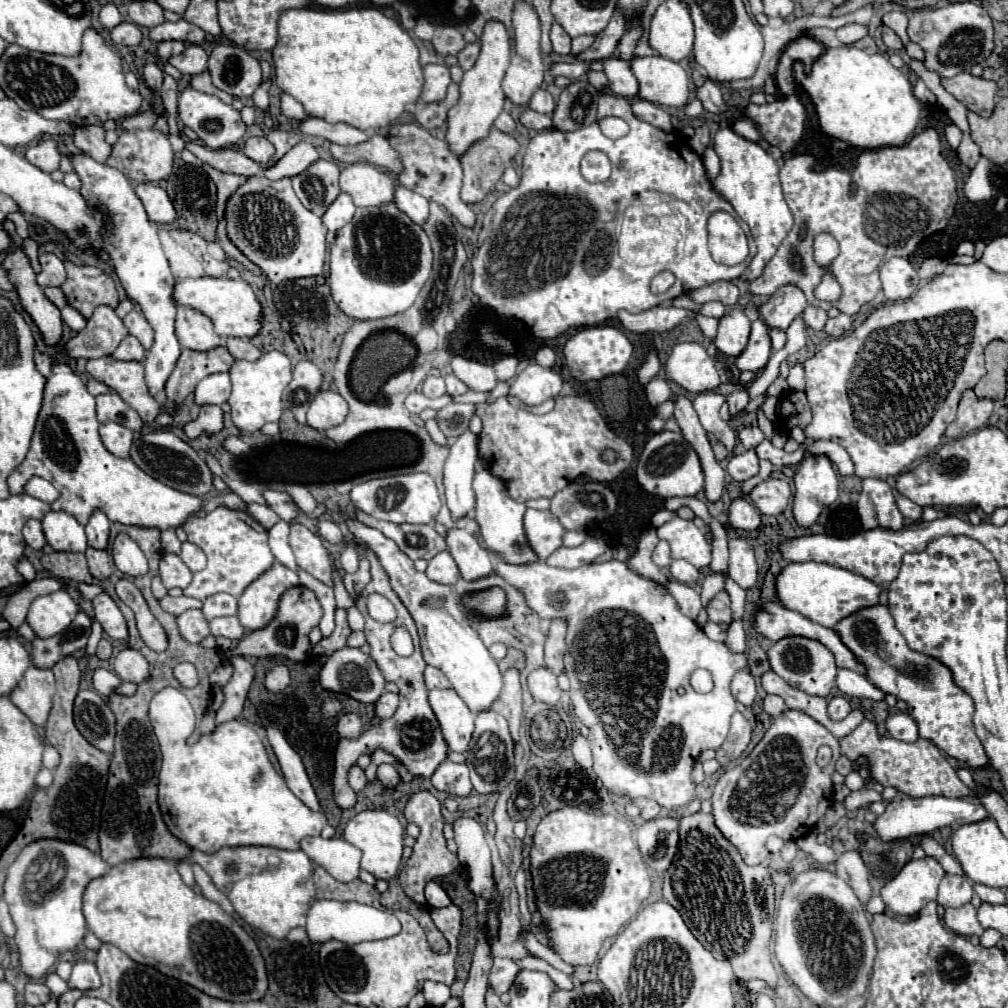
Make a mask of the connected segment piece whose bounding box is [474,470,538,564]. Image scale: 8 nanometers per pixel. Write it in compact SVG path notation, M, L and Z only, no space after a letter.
M482 470L474 478L474 492L476 492L476 508L474 518L480 526L482 542L488 550L498 552L504 560L510 560L510 564L528 564L530 560L538 560L534 552L530 552L530 544L526 544L522 518L526 512L526 506L522 502L516 502L508 496L508 490L500 482L500 478L492 476L490 472Z

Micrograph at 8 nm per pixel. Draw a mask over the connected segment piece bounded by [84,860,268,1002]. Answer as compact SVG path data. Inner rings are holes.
M130 860L130 864L110 868L106 876L88 884L84 892L84 916L90 932L102 942L114 944L134 962L152 966L212 998L226 1002L252 1002L262 1000L268 990L266 962L256 942L216 902L202 898L188 888L176 870L176 864L170 864L168 860Z

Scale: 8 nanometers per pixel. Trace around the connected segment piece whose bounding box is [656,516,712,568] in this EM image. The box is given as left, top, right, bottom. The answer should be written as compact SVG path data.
M674 516L666 524L662 524L656 534L658 538L666 540L672 550L672 558L684 558L696 568L704 568L712 560L712 548L700 528L694 526L692 520L682 520L680 516Z

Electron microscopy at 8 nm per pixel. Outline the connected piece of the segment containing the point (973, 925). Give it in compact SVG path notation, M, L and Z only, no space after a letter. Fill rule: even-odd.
M964 904L960 908L946 908L944 924L960 936L980 936L984 932L976 918L976 908L972 904Z

